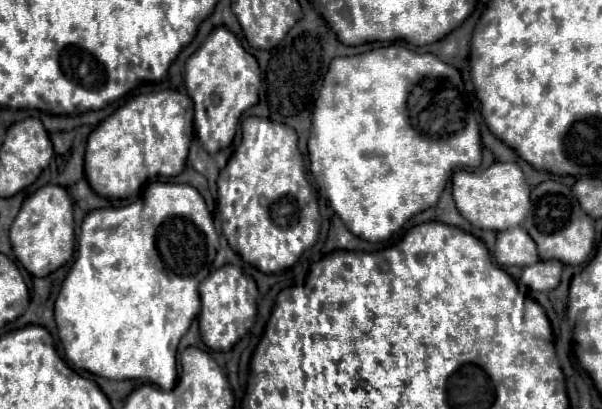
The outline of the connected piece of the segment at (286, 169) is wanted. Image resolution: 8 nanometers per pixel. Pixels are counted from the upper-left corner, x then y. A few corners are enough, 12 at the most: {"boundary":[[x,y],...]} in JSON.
{"boundary":[[247,117],[221,171],[229,247],[263,273],[319,235],[297,133]]}

